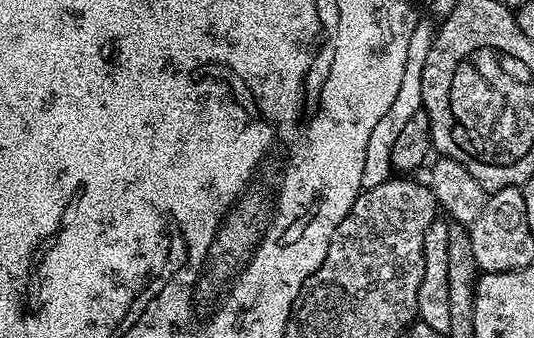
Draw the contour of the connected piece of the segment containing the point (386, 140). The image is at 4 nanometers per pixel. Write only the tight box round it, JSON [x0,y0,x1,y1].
[361,17,436,188]

